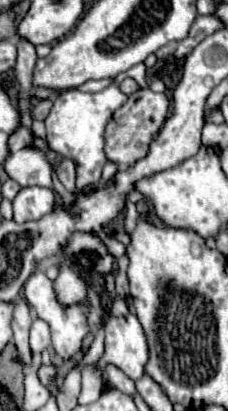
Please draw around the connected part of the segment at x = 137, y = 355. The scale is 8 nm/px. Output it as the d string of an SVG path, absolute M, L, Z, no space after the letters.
M135 314L109 318L105 326L105 354L97 362L103 370L105 364L115 364L131 380L145 374L145 364L149 360L147 338Z

